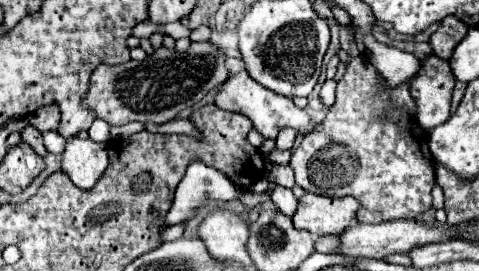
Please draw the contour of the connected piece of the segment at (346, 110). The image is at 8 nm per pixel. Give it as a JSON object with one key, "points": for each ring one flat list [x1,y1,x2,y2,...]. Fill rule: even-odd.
{"points":[[362,56,354,58,336,88,336,102,332,104,330,112,326,114,324,122,316,126,314,132,302,138,300,146,292,150,290,166,296,176,296,184,304,192,344,198,352,196,358,200,360,208,356,212,358,222,384,222,384,220,398,220,398,218,416,218,418,214,430,210,432,204,432,186,434,180,434,158,428,150,428,134,416,124,416,120,380,120,380,114,386,108,386,94,380,92,376,86,376,72,374,66,368,64]]}

